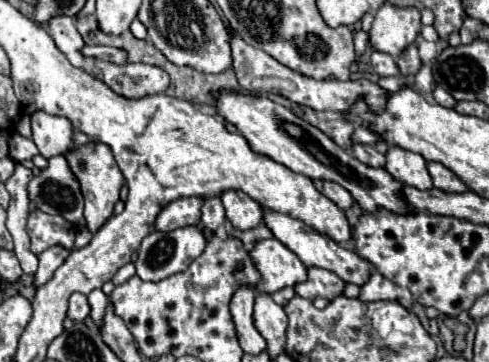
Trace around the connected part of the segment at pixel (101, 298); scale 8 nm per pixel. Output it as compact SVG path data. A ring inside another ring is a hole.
M93 290L87 298L91 304L91 318L99 326L99 318L103 318L103 310L107 306L107 296L103 294L103 290Z

